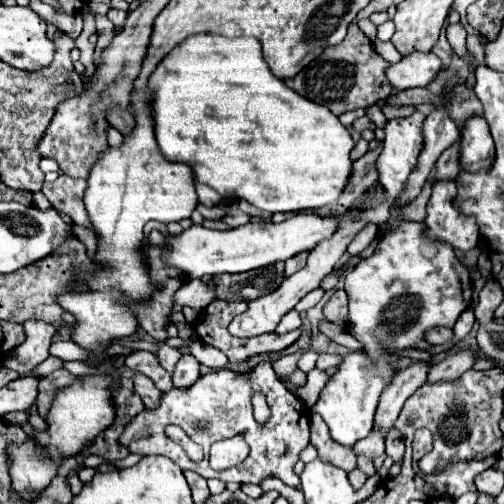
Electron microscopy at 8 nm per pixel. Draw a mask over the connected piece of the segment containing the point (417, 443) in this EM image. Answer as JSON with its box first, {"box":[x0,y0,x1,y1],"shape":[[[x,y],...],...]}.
{"box":[414,429,432,449],"shape":[[[418,429],[414,433],[414,449],[432,449],[432,433],[428,429]]]}

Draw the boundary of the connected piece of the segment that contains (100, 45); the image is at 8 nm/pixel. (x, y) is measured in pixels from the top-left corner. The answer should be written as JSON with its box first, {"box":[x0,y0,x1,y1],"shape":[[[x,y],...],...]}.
{"box":[94,15,115,65],"shape":[[[96,15],[96,31],[98,31],[98,39],[96,41],[96,53],[94,53],[94,65],[102,63],[100,55],[114,38],[115,26],[107,17]]]}

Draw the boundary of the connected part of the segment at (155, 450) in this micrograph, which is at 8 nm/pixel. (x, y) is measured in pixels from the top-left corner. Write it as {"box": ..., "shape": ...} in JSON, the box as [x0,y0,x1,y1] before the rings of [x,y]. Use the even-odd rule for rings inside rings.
{"box":[122,361,310,491],"shape":[[[262,361],[252,375],[242,375],[234,373],[228,369],[220,369],[214,373],[208,373],[200,377],[200,381],[194,383],[194,387],[186,389],[186,393],[178,393],[178,389],[172,389],[170,393],[164,393],[162,405],[156,411],[142,411],[130,425],[132,425],[132,437],[130,441],[122,441],[132,453],[138,455],[166,455],[174,463],[178,463],[182,469],[196,471],[204,479],[220,479],[224,483],[236,481],[236,483],[256,483],[260,485],[266,477],[276,477],[284,481],[288,487],[294,487],[300,491],[300,477],[294,473],[294,463],[298,461],[300,451],[308,445],[310,441],[310,413],[308,407],[294,397],[282,381],[276,377],[272,365],[268,361]],[[254,391],[264,391],[268,399],[268,407],[272,409],[270,421],[260,427],[254,417],[252,417],[252,403],[250,397]],[[166,425],[180,425],[184,433],[202,445],[204,449],[204,459],[202,461],[192,461],[180,445],[176,445],[166,433]],[[234,435],[242,435],[244,441],[250,447],[250,455],[236,467],[224,469],[224,471],[214,471],[208,469],[208,449],[214,441],[220,439],[230,439]]]}

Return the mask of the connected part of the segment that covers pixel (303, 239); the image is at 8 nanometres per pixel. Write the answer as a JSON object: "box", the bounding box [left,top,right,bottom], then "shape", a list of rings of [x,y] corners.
{"box":[150,209,358,279],"shape":[[[350,209],[340,217],[292,215],[288,221],[282,221],[282,223],[260,221],[260,223],[248,223],[230,231],[212,231],[201,225],[192,225],[190,229],[182,231],[182,235],[178,237],[168,235],[166,239],[158,231],[152,231],[150,243],[164,245],[164,241],[168,241],[172,245],[172,251],[166,253],[164,259],[170,265],[188,273],[190,279],[206,277],[206,275],[220,275],[220,273],[244,273],[250,269],[272,265],[274,261],[286,261],[302,251],[312,251],[318,241],[334,233],[342,217],[358,217],[358,209]]]}

